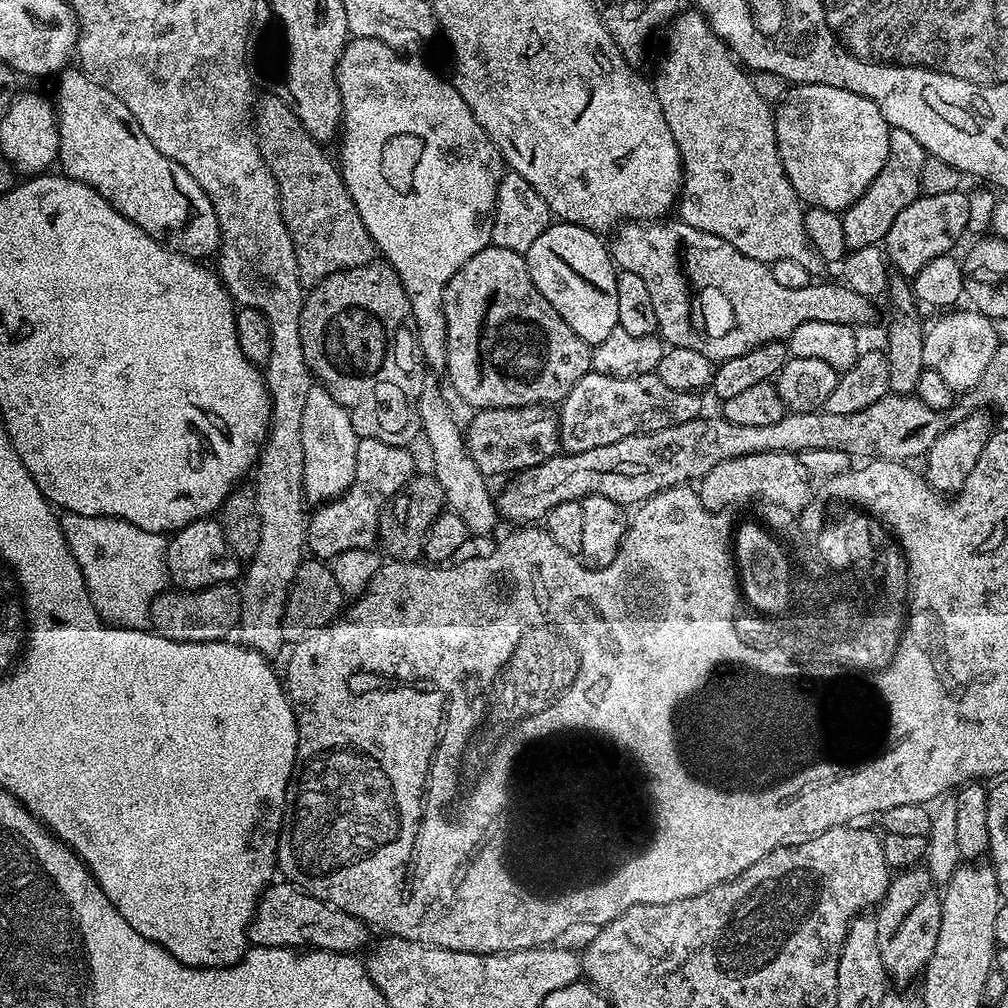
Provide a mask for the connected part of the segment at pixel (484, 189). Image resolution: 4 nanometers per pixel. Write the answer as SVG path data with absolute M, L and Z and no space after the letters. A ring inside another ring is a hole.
M358 36L344 45L338 61L344 111L338 167L379 255L396 271L406 290L421 357L440 370L446 362L444 287L478 250L492 244L492 211L506 165L455 86L416 63L420 62L405 58L374 38Z

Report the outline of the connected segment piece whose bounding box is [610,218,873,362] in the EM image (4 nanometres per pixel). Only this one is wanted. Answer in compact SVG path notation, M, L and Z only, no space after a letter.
M661 218L651 222L621 223L619 227L611 233L610 251L612 254L612 263L616 265L620 272L638 274L638 278L642 278L642 282L646 282L646 290L650 293L650 302L654 302L656 326L661 341L663 341L665 345L674 348L698 350L698 354L706 354L706 358L710 358L713 362L738 358L738 354L746 354L750 350L754 350L760 344L768 344L772 340L787 341L788 336L794 334L794 330L798 330L798 326L802 326L802 322L838 322L839 324L861 326L860 324L868 324L872 320L873 301L867 296L855 293L854 290L845 287L843 283L820 284L824 282L810 282L804 288L778 286L778 282L775 280L769 265L758 262L754 258L746 258L746 254L742 254L742 250L734 250L734 246L730 246L730 242L726 242L714 234L706 234L702 230L694 230L694 226L686 226L678 218Z

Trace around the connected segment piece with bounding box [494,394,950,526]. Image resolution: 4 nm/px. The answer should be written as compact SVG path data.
M889 394L882 397L878 402L874 402L874 406L866 406L866 410L858 410L858 414L830 414L829 412L819 410L814 412L791 412L789 411L782 418L778 418L778 422L774 422L770 426L738 426L731 424L730 421L717 418L717 420L704 420L705 418L697 418L690 422L682 422L678 426L670 426L666 430L658 430L657 432L643 432L642 434L634 434L630 438L622 438L618 442L610 442L610 446L597 446L594 450L582 450L581 452L570 452L567 454L557 454L551 456L546 462L542 462L535 468L531 474L521 475L504 493L495 497L496 511L506 521L516 524L512 526L524 526L529 522L543 521L544 516L554 510L554 506L560 505L562 502L570 502L571 500L583 500L585 496L593 496L594 494L602 494L602 498L610 498L610 502L618 502L625 506L639 506L644 501L649 500L651 496L657 496L659 492L664 492L667 488L675 488L677 486L687 485L689 482L699 481L710 470L714 470L714 466L718 466L718 462L729 460L730 458L740 458L746 454L762 454L763 452L794 452L801 453L806 450L842 450L845 454L853 458L875 458L877 460L899 460L901 462L912 462L915 456L923 457L930 450L930 446L938 437L940 437L950 427L950 418L948 412L939 412L930 406L926 406L926 402L922 402L914 394Z

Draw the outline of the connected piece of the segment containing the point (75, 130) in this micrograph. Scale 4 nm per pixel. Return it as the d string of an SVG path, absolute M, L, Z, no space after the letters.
M72 66L59 73L56 82L54 107L60 135L59 171L102 194L102 198L106 198L106 202L110 202L118 214L134 222L134 226L164 247L183 256L191 256L197 262L203 261L203 256L210 255L212 251L213 255L220 248L220 227L214 208L210 206L210 198L206 198L202 186L198 186L198 182L194 182L194 178L190 178L190 174L186 174L178 162L160 153L154 142L142 134L142 126L138 126L134 114L130 114L130 110L126 110L126 106L122 106L122 102L118 102L110 90L98 86L98 82L80 71L79 67Z

